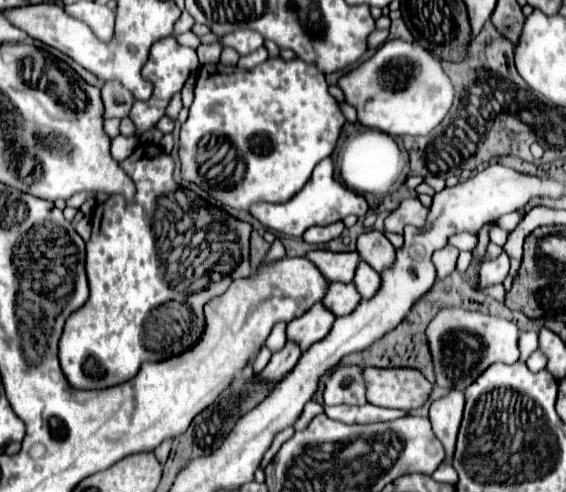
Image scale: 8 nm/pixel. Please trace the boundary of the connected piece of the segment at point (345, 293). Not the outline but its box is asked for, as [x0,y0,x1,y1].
[323,282,361,316]

